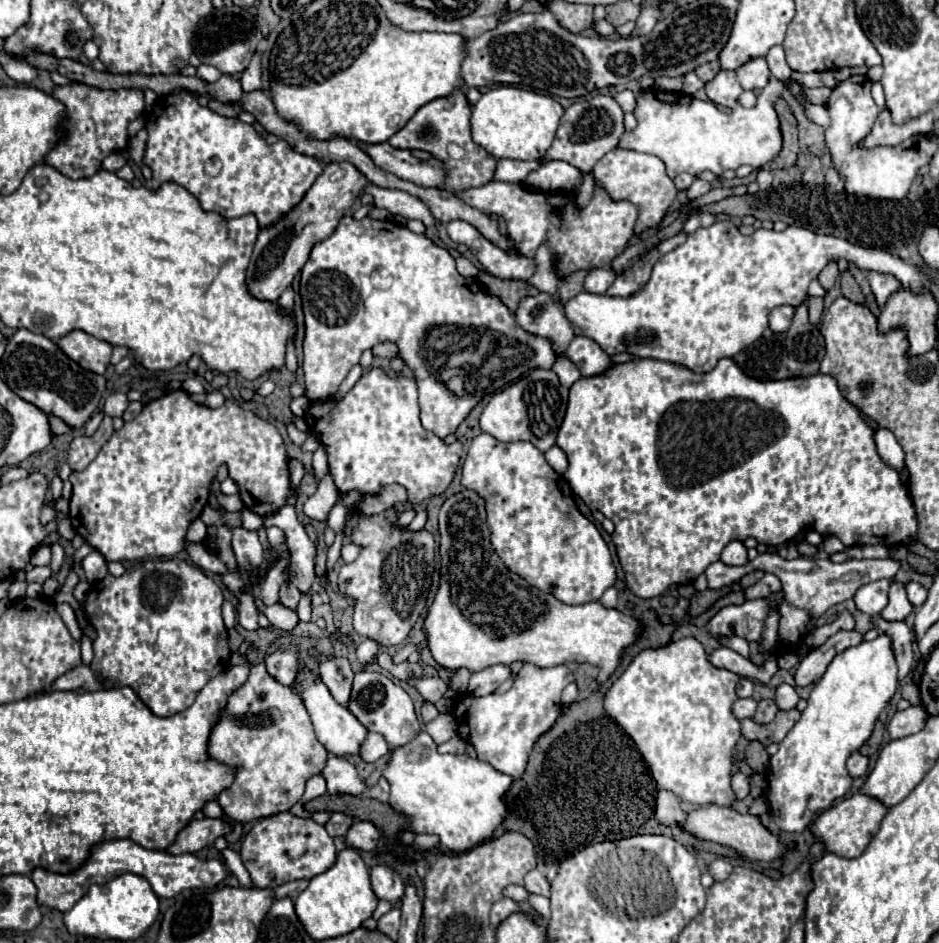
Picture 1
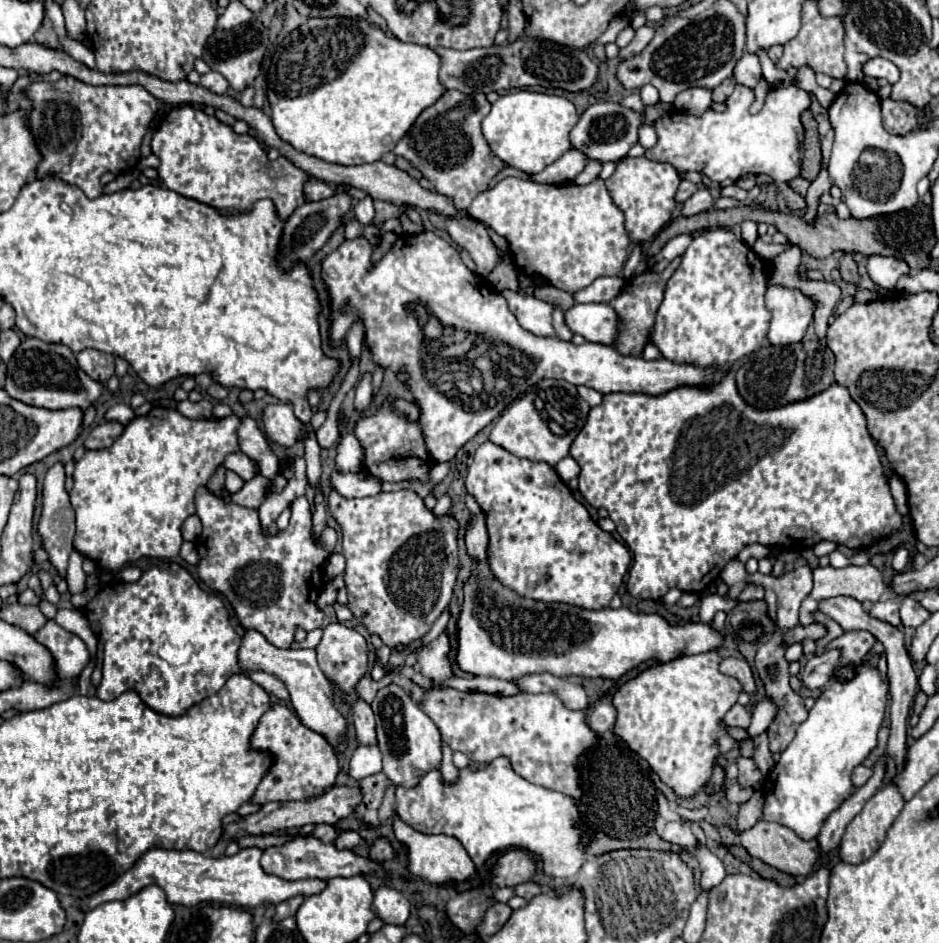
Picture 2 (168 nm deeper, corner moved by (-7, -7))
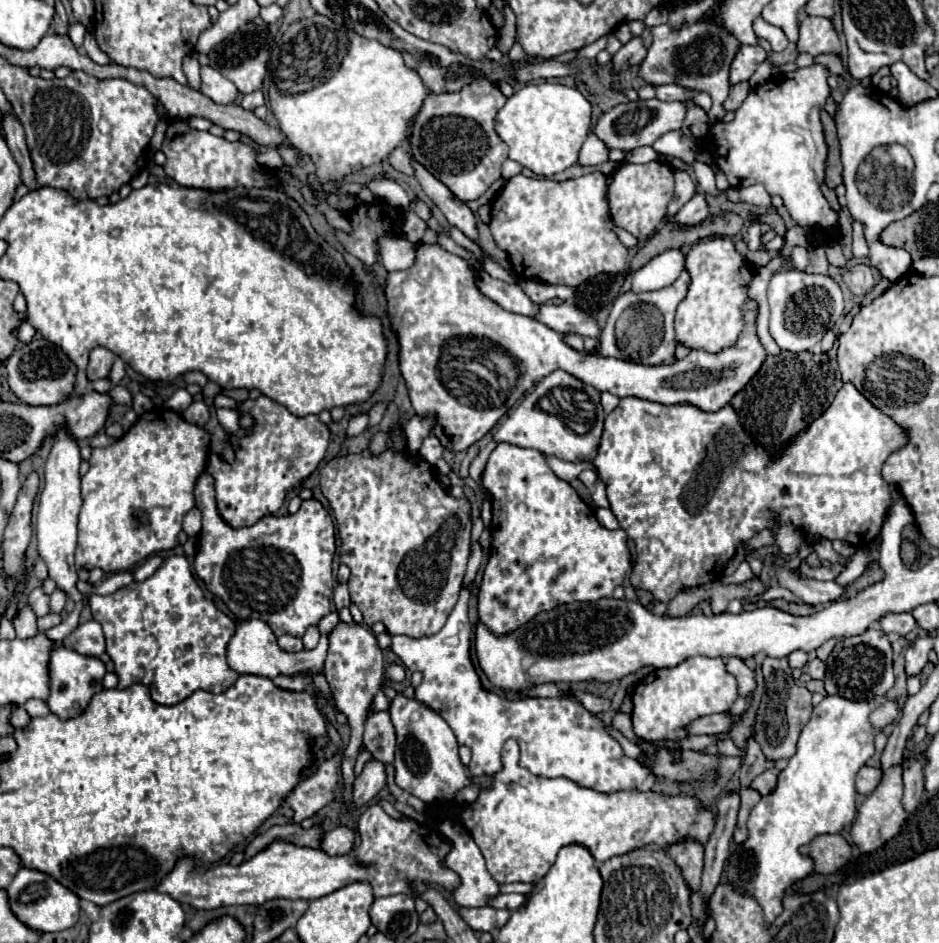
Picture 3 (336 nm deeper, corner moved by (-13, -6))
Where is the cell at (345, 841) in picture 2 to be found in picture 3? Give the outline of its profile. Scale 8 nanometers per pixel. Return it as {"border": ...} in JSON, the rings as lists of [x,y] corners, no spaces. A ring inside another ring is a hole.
{"border":[[[338,826],[326,832],[320,846],[320,850],[324,850],[328,856],[342,856],[348,854],[352,848],[354,848],[354,834],[346,826]]]}

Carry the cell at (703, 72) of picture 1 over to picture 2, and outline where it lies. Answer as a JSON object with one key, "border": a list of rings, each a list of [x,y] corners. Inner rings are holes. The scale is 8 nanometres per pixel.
{"border":[[[726,77],[718,87],[712,89],[712,99],[714,101],[726,101],[726,97],[734,91],[736,87],[736,79],[734,77]]]}

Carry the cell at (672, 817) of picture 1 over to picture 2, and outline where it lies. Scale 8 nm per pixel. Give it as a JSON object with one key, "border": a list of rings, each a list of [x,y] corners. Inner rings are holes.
{"border":[[[680,819],[680,821],[668,821],[666,827],[662,829],[662,835],[660,837],[664,841],[684,845],[688,851],[694,851],[696,849],[696,837],[694,837],[690,825],[684,819]]]}

